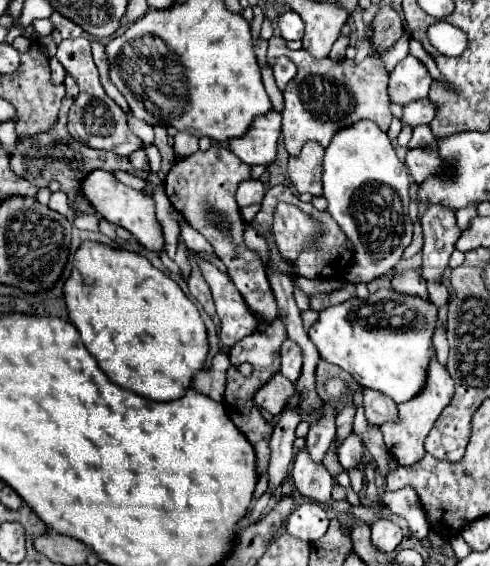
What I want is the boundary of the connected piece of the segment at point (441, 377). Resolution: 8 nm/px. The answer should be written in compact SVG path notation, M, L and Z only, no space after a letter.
M434 358L434 364L430 364L430 380L426 380L426 392L422 392L422 396L416 396L410 402L398 406L398 412L402 416L400 424L384 424L382 426L384 444L390 452L390 456L400 466L410 466L410 464L422 460L422 456L426 454L424 440L426 440L428 432L432 430L434 422L438 420L438 416L442 414L442 410L452 402L452 396L454 396L454 380L446 372L446 368L440 366L438 360Z

